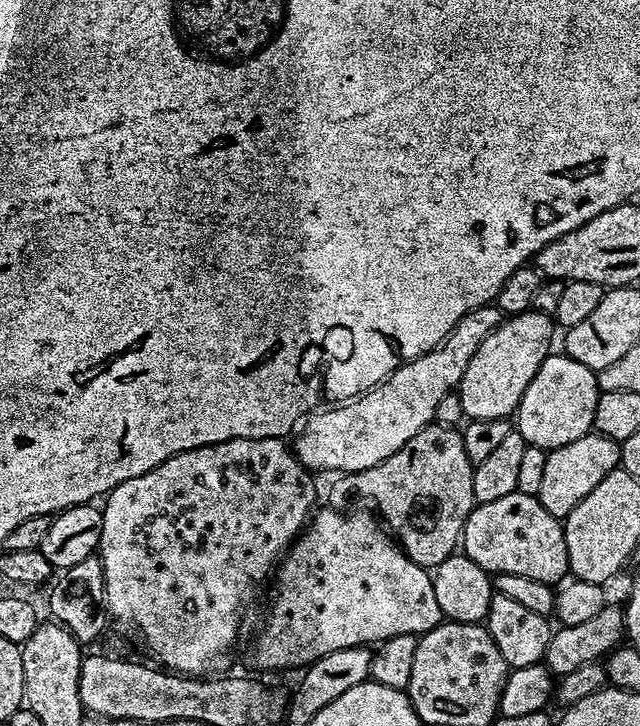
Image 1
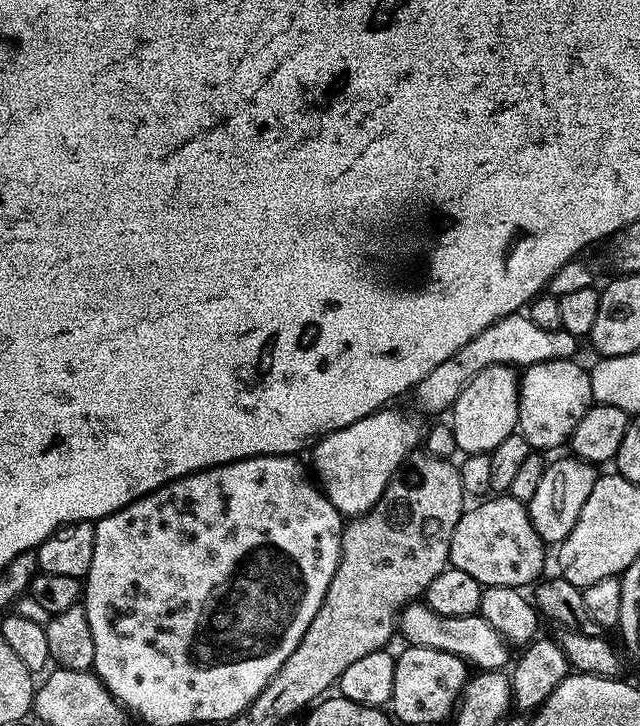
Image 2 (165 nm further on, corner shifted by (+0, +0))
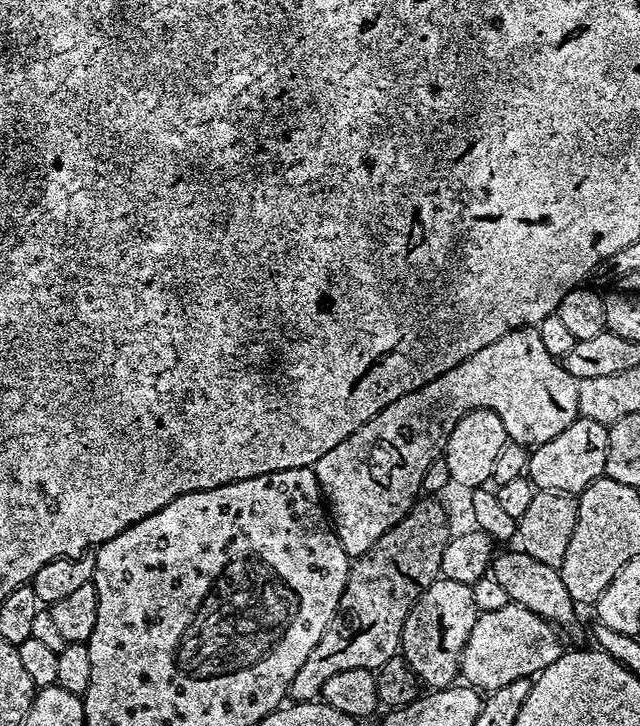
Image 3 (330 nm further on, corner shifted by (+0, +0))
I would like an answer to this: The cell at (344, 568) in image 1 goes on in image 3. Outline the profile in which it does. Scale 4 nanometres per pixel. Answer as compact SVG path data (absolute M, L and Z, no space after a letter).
M510 602L502 610L481 612L460 655L459 679L477 692L487 694L510 686L510 682L535 678L564 655L566 648L560 645L559 635L555 624L534 614L534 610L526 610L526 606Z

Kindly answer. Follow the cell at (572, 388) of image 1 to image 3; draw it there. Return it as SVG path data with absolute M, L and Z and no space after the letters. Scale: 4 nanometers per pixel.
M529 326L515 328L510 334L498 338L498 342L490 342L490 346L482 346L482 350L478 350L478 354L470 354L470 358L458 362L458 366L454 366L454 370L446 370L446 374L434 378L434 382L426 382L426 386L422 386L410 394L402 394L402 398L390 402L390 406L386 406L378 414L374 414L374 418L370 418L370 422L358 426L358 430L354 430L354 434L350 434L350 438L342 438L342 442L338 442L338 446L334 446L334 450L326 450L326 454L322 454L322 458L318 458L318 462L314 465L314 471L320 483L320 491L326 501L332 526L336 530L336 537L342 542L342 550L346 550L349 558L366 554L366 550L370 550L370 546L374 546L374 542L378 538L382 538L382 534L386 530L394 527L412 509L413 504L421 495L420 487L424 484L424 475L431 470L435 460L437 463L441 459L446 442L450 438L450 430L454 430L454 426L458 426L460 419L470 410L479 408L494 410L502 418L502 424L506 426L506 434L511 443L525 446L545 444L550 442L550 438L558 438L558 434L562 434L562 430L566 430L566 426L570 426L570 422L574 422L580 416L578 388L577 380L564 368L563 363L546 351L546 345L542 343L542 338L538 338L536 327Z

